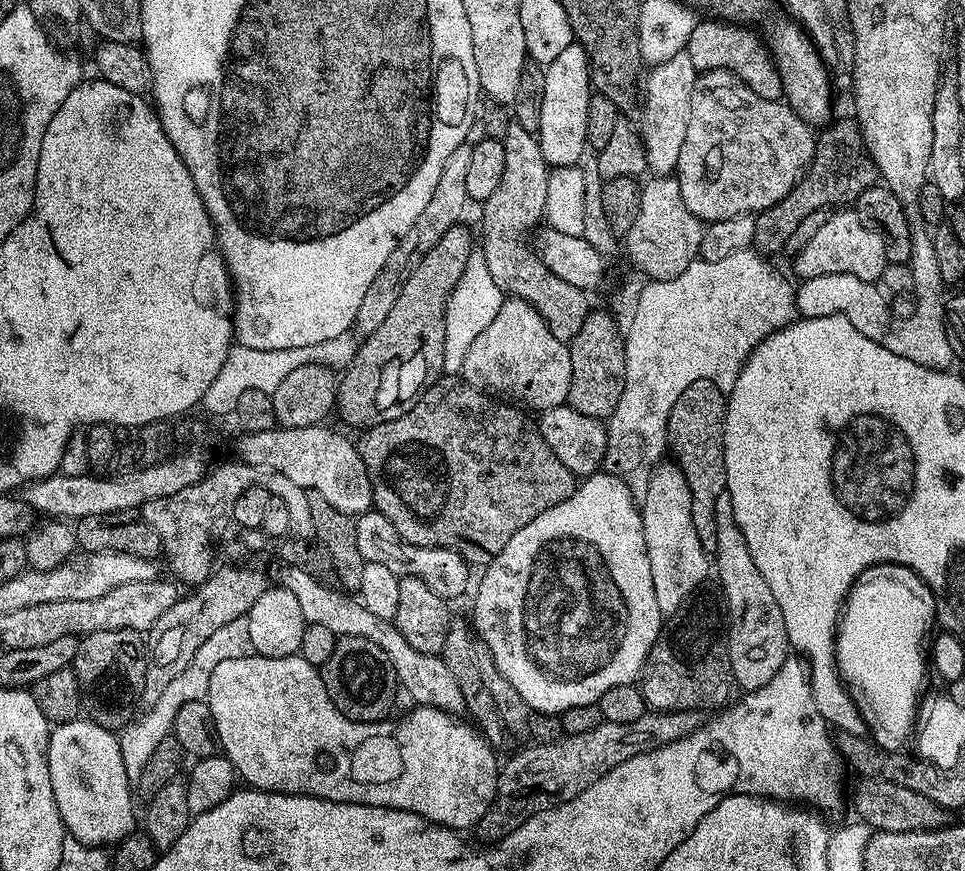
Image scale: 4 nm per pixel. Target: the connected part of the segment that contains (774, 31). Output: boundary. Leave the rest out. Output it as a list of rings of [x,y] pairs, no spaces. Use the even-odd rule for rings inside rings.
[[[776,24],[766,32],[766,43],[773,60],[776,61],[776,69],[784,87],[783,99],[794,111],[797,112],[809,125],[824,126],[829,123],[832,112],[832,88],[828,85],[829,69],[819,52],[816,51],[811,40],[802,31],[801,25]]]

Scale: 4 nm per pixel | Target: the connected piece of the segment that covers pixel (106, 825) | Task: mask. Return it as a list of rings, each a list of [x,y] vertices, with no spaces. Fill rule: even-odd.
[[[73,718],[65,722],[57,723],[51,727],[48,736],[47,764],[50,766],[50,784],[51,790],[54,791],[54,798],[58,805],[59,816],[63,820],[65,831],[80,844],[84,846],[114,846],[131,835],[135,831],[136,818],[134,816],[134,804],[132,802],[132,781],[126,774],[125,762],[122,759],[122,750],[120,746],[119,735],[106,727],[98,726],[92,719]]]

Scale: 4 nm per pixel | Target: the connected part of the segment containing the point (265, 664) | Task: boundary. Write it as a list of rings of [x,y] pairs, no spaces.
[[[249,654],[242,658],[223,659],[214,668],[211,680],[208,683],[206,703],[211,710],[213,729],[217,735],[223,755],[235,766],[237,775],[249,783],[249,787],[257,791],[286,793],[296,795],[300,788],[292,788],[292,784],[308,784],[312,773],[312,756],[310,755],[310,714],[305,706],[312,701],[312,692],[308,689],[312,685],[312,676],[321,676],[321,671],[309,663],[302,654],[292,654],[286,657],[266,657],[257,654]]]

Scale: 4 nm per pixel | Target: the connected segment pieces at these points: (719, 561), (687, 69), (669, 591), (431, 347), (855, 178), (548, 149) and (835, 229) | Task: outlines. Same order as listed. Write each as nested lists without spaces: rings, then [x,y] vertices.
[[[726,494],[714,502],[714,522],[714,572],[720,575],[720,584],[728,595],[728,616],[732,619],[726,631],[730,666],[734,670],[737,689],[753,692],[766,686],[766,682],[770,682],[770,678],[774,678],[785,660],[789,659],[790,645],[786,626],[782,622],[778,604],[770,594],[770,586],[766,586],[766,578],[758,574],[758,566],[754,566],[754,558],[750,558],[746,538],[742,538],[742,530],[738,530],[736,525],[734,506]]]
[[[686,54],[670,58],[668,62],[655,65],[647,73],[646,83],[642,88],[642,108],[644,104],[644,156],[648,160],[648,168],[656,176],[672,176],[676,170],[678,154],[686,136],[686,118],[690,104],[690,90],[694,90],[697,78],[694,62]]]
[[[661,462],[656,465],[646,498],[642,501],[640,521],[644,527],[650,578],[654,578],[654,598],[658,598],[658,610],[665,617],[675,617],[685,607],[689,599],[687,596],[707,578],[708,572],[710,576],[710,556],[698,538],[692,517],[690,486],[676,463]]]
[[[461,222],[450,226],[450,230],[446,230],[446,234],[438,238],[435,246],[408,273],[408,279],[399,285],[400,293],[397,294],[392,309],[385,314],[384,321],[377,326],[376,333],[368,340],[368,350],[373,356],[357,354],[352,363],[343,369],[336,389],[336,408],[338,416],[340,412],[346,423],[353,424],[354,427],[360,428],[359,430],[367,430],[376,424],[398,418],[415,406],[429,381],[439,381],[445,375],[446,306],[454,286],[458,286],[474,254],[472,232],[466,225],[467,223]]]
[[[852,118],[835,120],[821,131],[825,131],[824,133],[816,136],[816,149],[812,160],[799,182],[784,198],[774,202],[774,206],[756,216],[752,248],[761,256],[772,258],[775,252],[783,253],[790,234],[794,234],[800,223],[809,214],[814,214],[814,210],[851,205],[858,198],[858,194],[862,194],[862,190],[877,183],[876,163],[866,151],[864,137],[860,135],[860,125]]]
[[[574,42],[543,69],[544,89],[540,99],[540,130],[538,139],[545,165],[553,169],[579,165],[580,155],[586,152],[588,135],[588,101],[593,99],[594,89],[588,66],[588,55],[579,42]]]
[[[852,210],[833,211],[810,238],[810,242],[806,242],[806,246],[802,246],[802,250],[795,253],[794,260],[800,280],[818,278],[822,274],[854,274],[854,278],[876,282],[889,264],[886,246],[876,229],[865,224]]]

